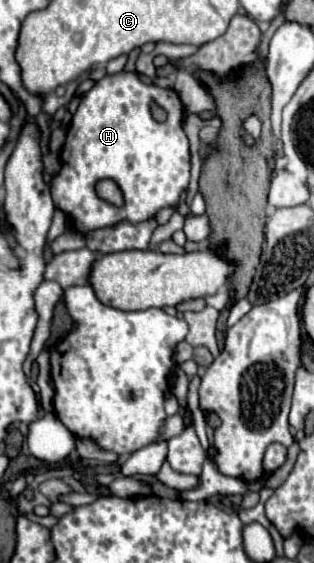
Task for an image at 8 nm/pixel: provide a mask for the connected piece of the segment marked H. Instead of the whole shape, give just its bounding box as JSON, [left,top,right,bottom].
[52,71,190,233]

